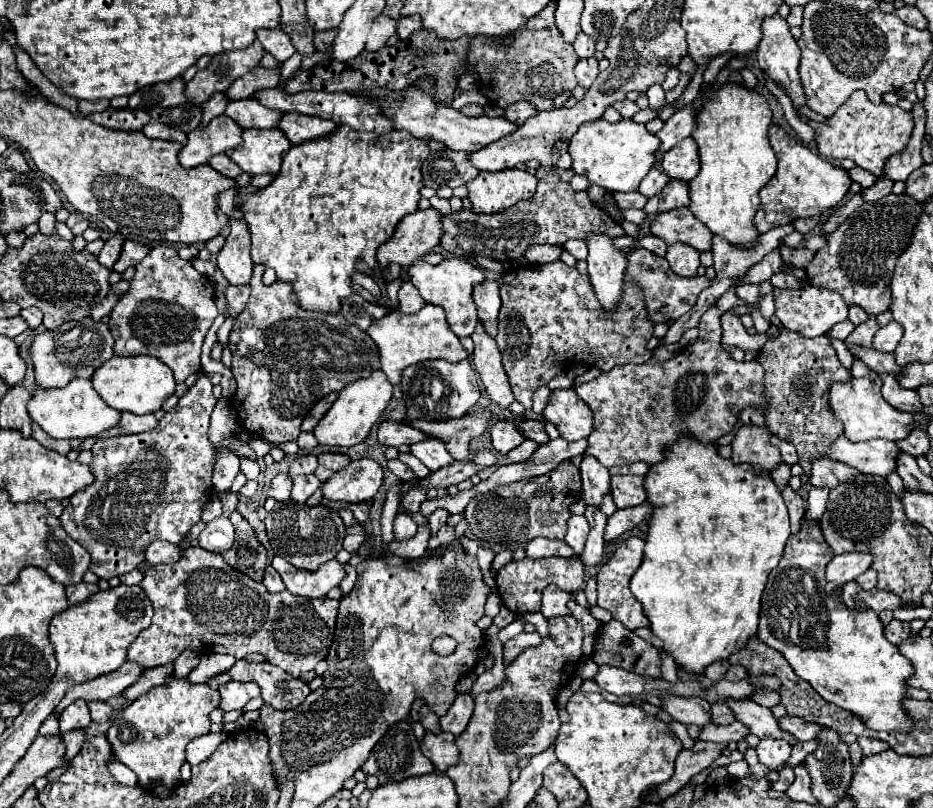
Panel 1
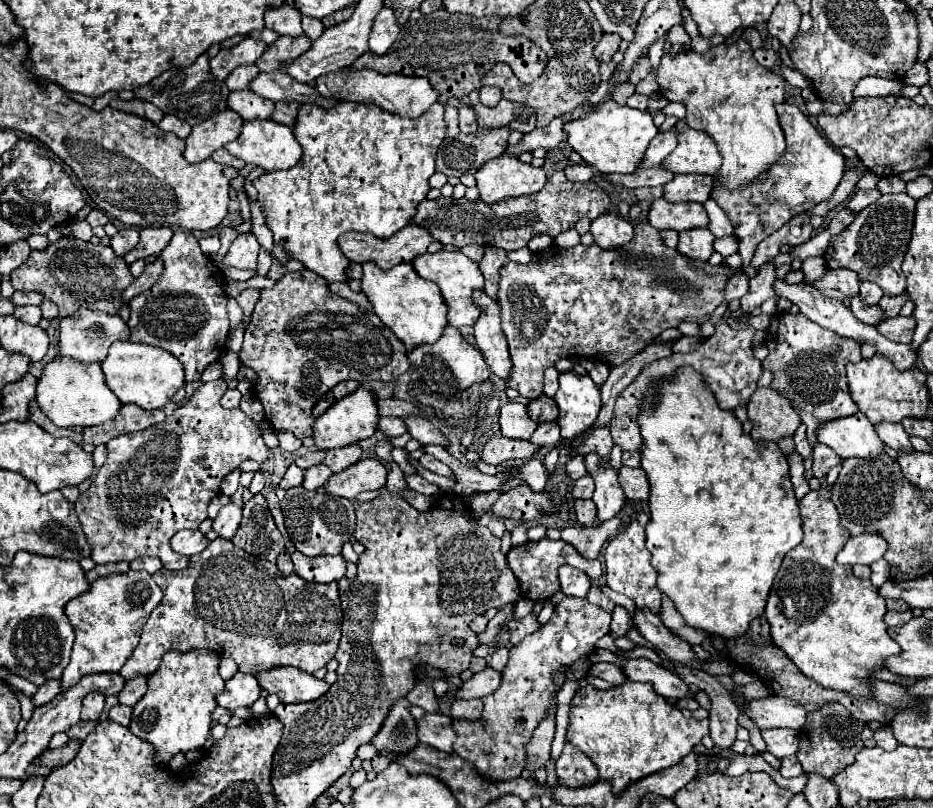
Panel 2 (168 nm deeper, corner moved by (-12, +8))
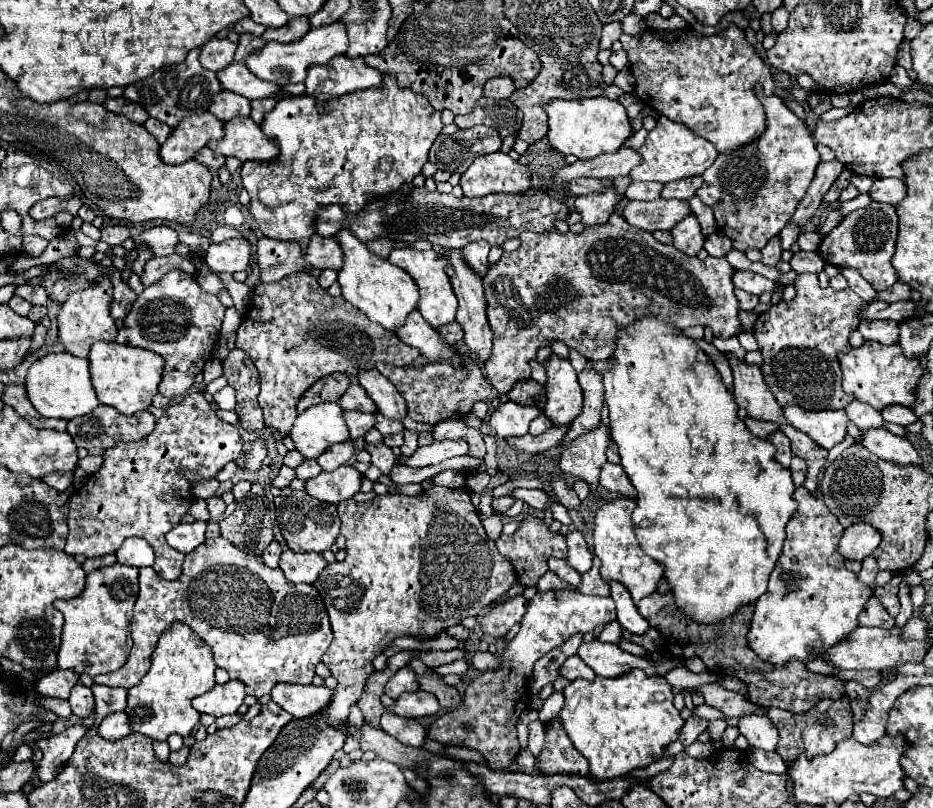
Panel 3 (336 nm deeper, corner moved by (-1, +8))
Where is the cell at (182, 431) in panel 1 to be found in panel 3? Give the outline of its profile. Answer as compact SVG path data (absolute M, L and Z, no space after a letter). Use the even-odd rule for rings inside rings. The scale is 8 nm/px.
M196 391L188 393L180 403L170 405L164 411L164 415L156 421L156 429L148 437L136 443L120 443L116 447L110 447L108 451L104 451L102 457L104 457L102 467L88 477L86 485L74 497L70 497L70 513L68 513L70 533L66 541L66 553L70 555L80 553L88 559L102 557L108 553L116 553L128 537L142 537L154 549L156 561L152 567L156 569L158 575L170 581L182 573L184 555L180 551L174 551L166 543L164 535L172 527L182 523L182 517L188 513L188 507L194 501L192 487L198 481L214 479L228 461L244 457L244 441L240 431L232 423L222 421L210 409L204 393Z

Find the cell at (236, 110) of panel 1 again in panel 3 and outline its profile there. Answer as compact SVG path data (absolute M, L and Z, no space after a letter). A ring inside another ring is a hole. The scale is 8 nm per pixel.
M220 91L218 95L212 97L212 103L208 107L212 115L216 115L220 121L228 121L236 115L250 115L252 107L250 101L238 93L232 91Z

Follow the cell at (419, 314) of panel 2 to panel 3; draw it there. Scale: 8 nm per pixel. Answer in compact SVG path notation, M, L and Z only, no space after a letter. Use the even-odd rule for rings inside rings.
M338 231L336 239L340 241L340 247L344 251L344 267L338 271L342 297L350 301L356 309L360 309L370 321L382 325L384 329L396 331L398 327L402 327L406 317L410 315L410 311L416 309L416 303L420 299L414 279L410 279L410 275L400 267L374 257L368 251L368 247L352 235L352 231Z

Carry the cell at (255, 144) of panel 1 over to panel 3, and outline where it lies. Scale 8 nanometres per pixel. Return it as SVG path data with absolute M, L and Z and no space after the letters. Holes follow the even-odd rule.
M236 117L226 121L226 135L218 141L210 141L208 147L224 157L238 157L240 161L272 161L278 155L278 147L264 137L262 127L250 117Z

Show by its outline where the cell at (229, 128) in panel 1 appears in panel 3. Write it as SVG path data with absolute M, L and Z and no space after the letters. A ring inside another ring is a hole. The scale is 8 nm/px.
M212 113L182 119L166 143L160 147L160 159L168 165L180 165L194 157L208 141L224 137L224 123Z

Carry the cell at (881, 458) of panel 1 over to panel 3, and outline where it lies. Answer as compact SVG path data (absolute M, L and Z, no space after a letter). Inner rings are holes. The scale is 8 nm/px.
M796 405L784 407L784 417L792 427L810 435L820 447L832 449L846 437L848 415L846 411L806 411Z

